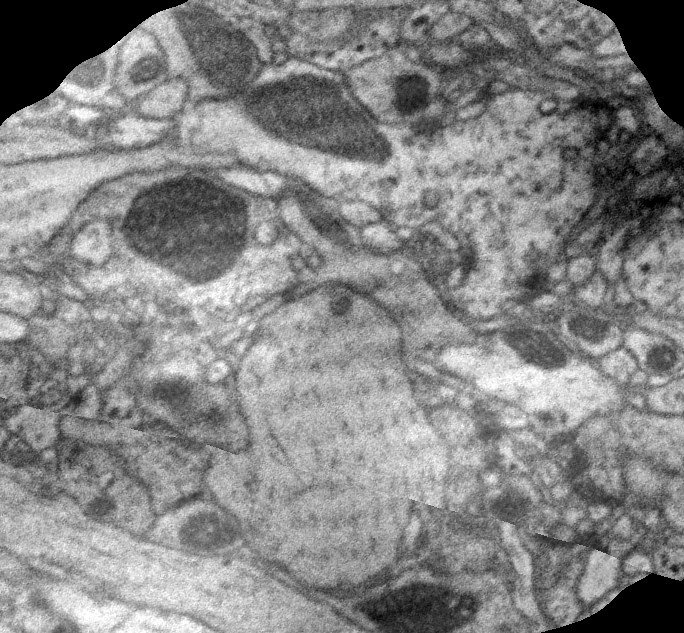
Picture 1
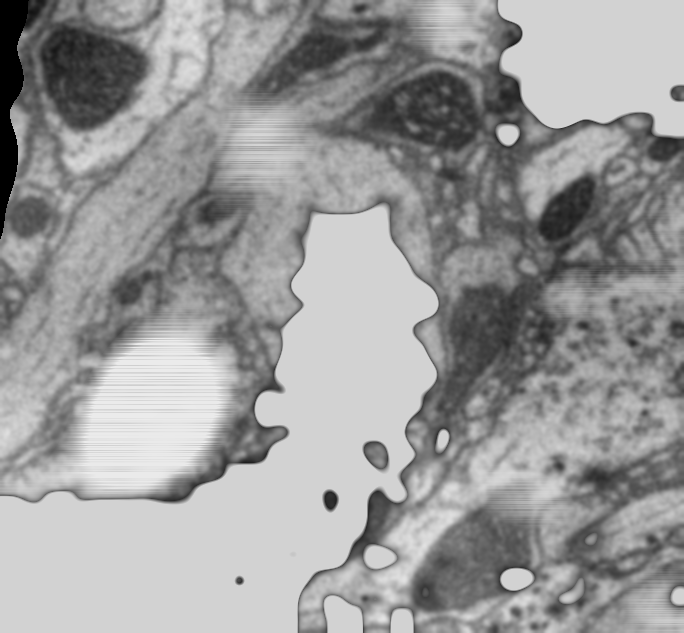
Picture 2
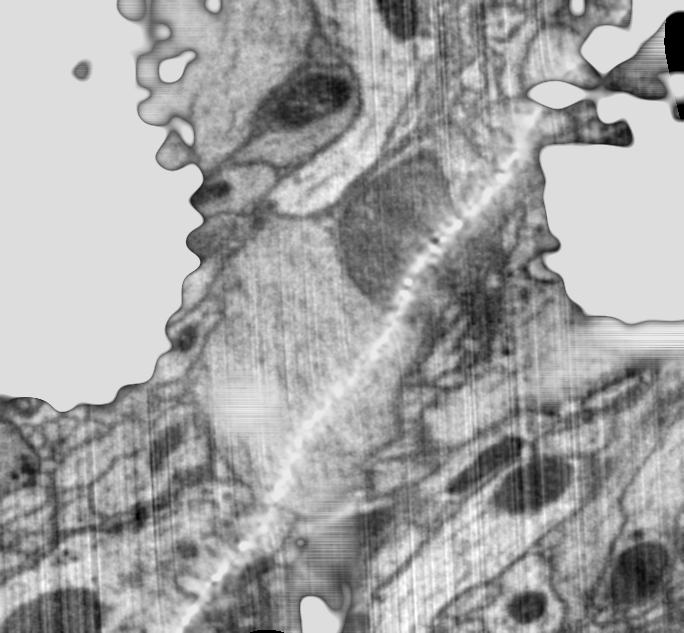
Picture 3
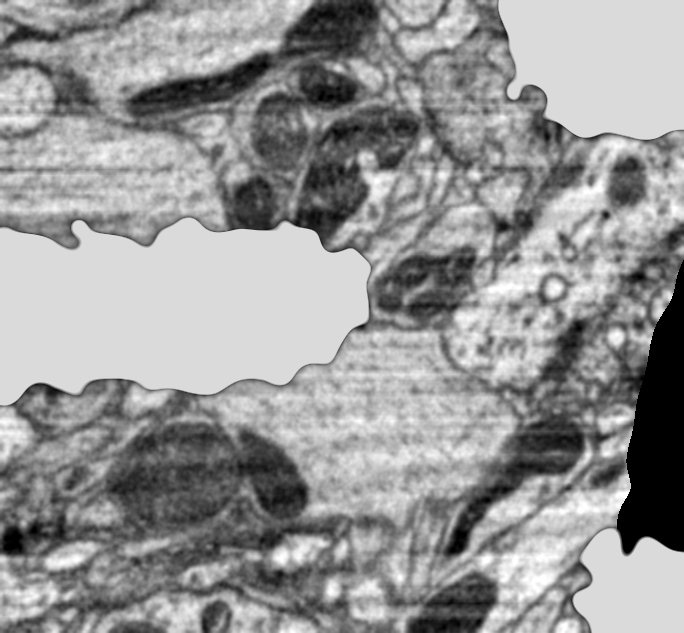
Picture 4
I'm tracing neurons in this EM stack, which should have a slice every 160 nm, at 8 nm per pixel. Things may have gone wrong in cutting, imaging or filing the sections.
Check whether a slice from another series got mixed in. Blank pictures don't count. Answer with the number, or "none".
none

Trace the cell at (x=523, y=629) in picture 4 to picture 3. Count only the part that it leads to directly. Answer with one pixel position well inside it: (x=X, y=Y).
(x=485, y=594)

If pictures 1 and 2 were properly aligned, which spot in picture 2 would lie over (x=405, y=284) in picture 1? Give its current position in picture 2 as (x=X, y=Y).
(x=474, y=351)

